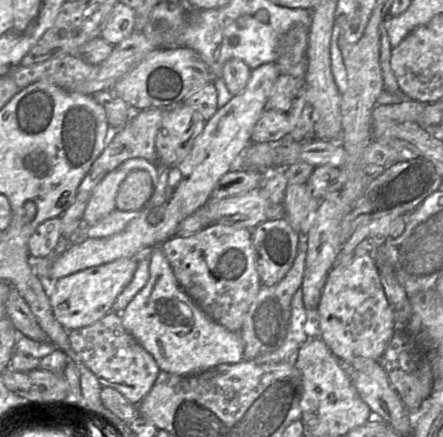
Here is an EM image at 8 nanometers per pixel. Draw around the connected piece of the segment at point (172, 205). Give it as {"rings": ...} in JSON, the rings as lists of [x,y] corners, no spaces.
{"rings":[[[275,62],[262,64],[251,71],[251,76],[245,89],[234,95],[233,98],[206,121],[205,127],[195,139],[190,153],[177,165],[157,166],[159,182],[154,192],[139,211],[139,216],[131,220],[120,232],[104,238],[84,238],[79,242],[73,242],[61,255],[57,256],[50,267],[50,280],[52,282],[71,275],[89,267],[106,264],[119,258],[137,258],[149,251],[154,246],[160,246],[165,240],[174,236],[179,224],[188,216],[194,214],[210,199],[211,193],[219,179],[232,167],[238,166],[241,153],[252,143],[253,128],[262,112],[268,107],[268,99],[280,73]]]}

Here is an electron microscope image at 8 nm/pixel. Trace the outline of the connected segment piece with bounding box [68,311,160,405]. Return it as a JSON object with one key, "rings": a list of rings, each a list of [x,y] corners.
{"rings":[[[111,311],[90,326],[68,331],[68,337],[72,350],[83,364],[97,377],[102,387],[116,389],[134,405],[138,405],[152,389],[160,373],[160,369],[153,356],[124,329],[121,313]]]}

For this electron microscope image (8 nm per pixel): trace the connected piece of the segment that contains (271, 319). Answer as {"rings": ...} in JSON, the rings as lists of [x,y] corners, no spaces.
{"rings":[[[302,236],[297,256],[285,277],[275,285],[261,285],[239,331],[244,342],[244,359],[254,360],[262,354],[276,351],[284,343],[290,322],[292,297],[301,288],[304,279],[307,250],[306,238]]]}

